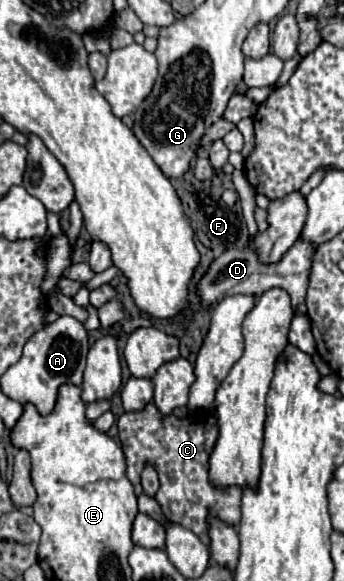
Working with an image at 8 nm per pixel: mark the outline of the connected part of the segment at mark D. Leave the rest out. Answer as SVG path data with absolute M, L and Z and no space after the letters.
M298 240L286 256L278 264L262 266L258 262L258 256L250 246L244 250L226 250L218 260L212 262L206 276L202 276L198 284L198 294L204 304L216 304L226 294L254 294L260 296L262 292L270 288L284 288L288 290L292 302L294 302L294 314L306 314L306 288L308 288L308 272L310 272L310 258L314 254L314 246Z

